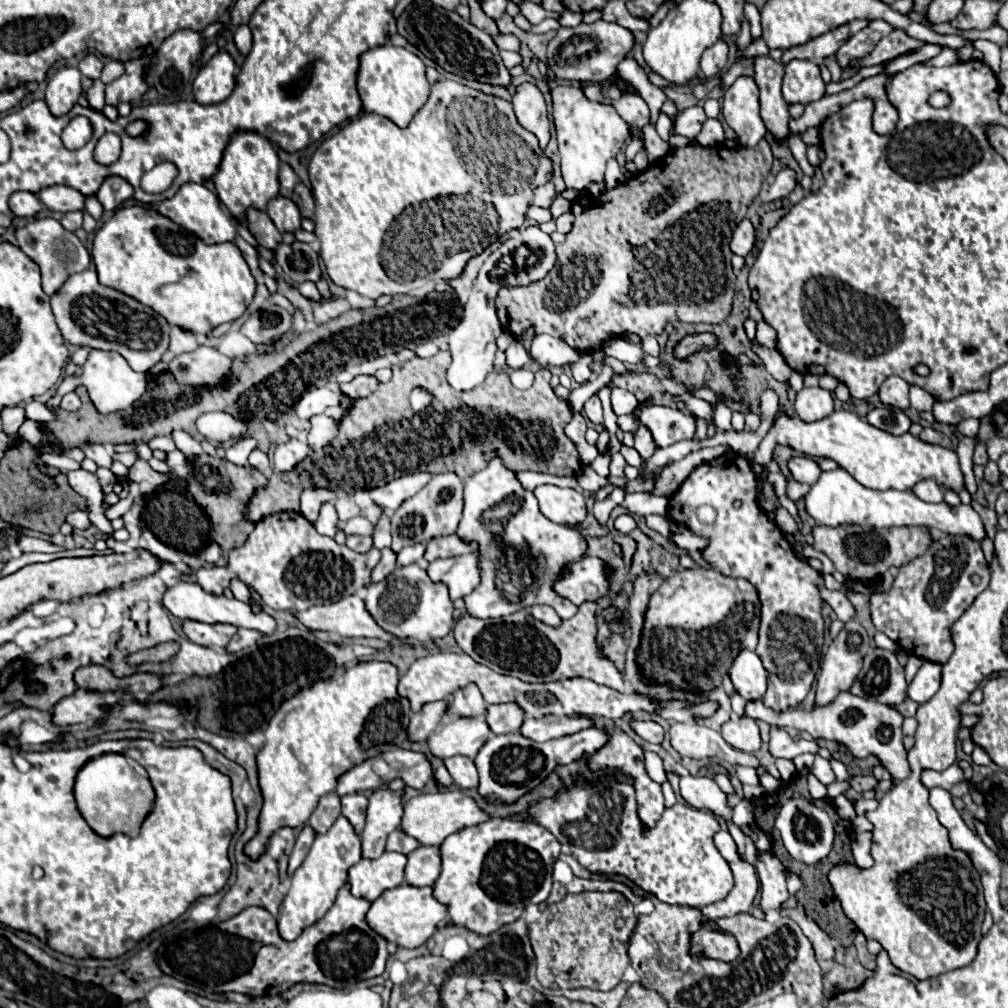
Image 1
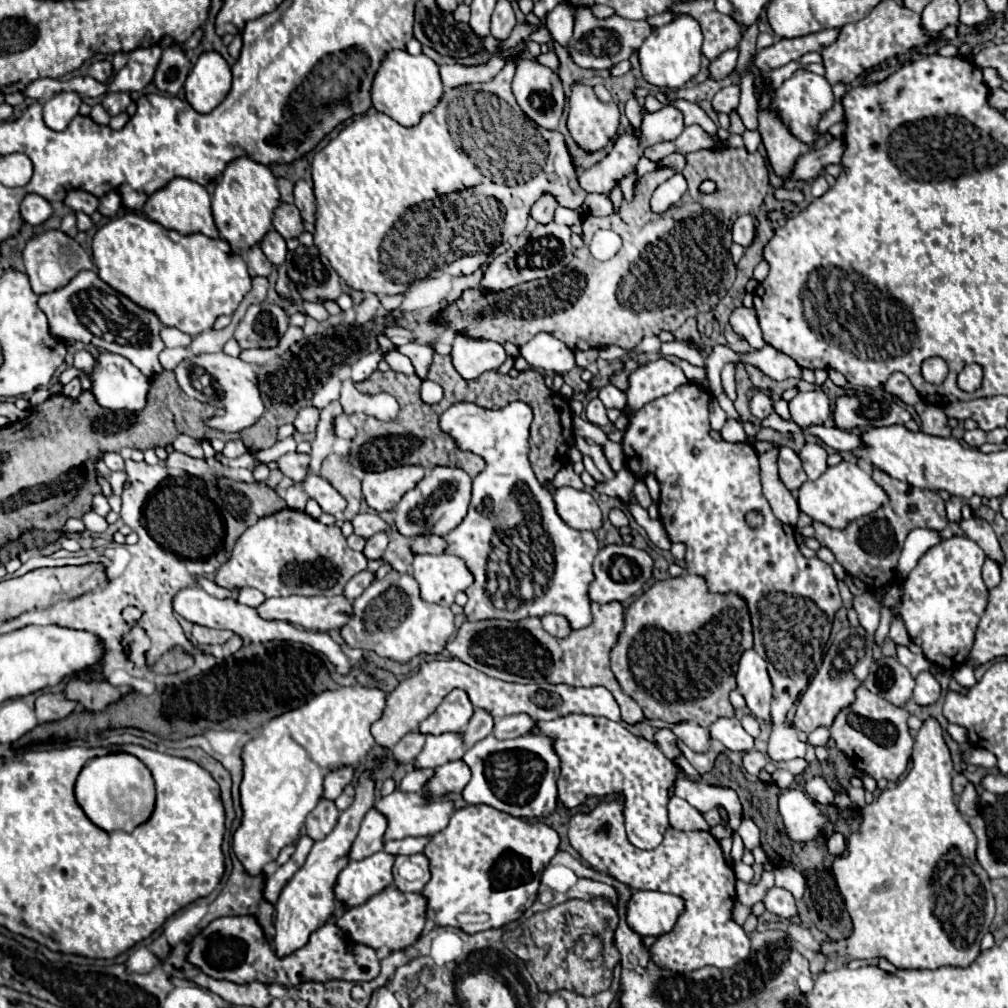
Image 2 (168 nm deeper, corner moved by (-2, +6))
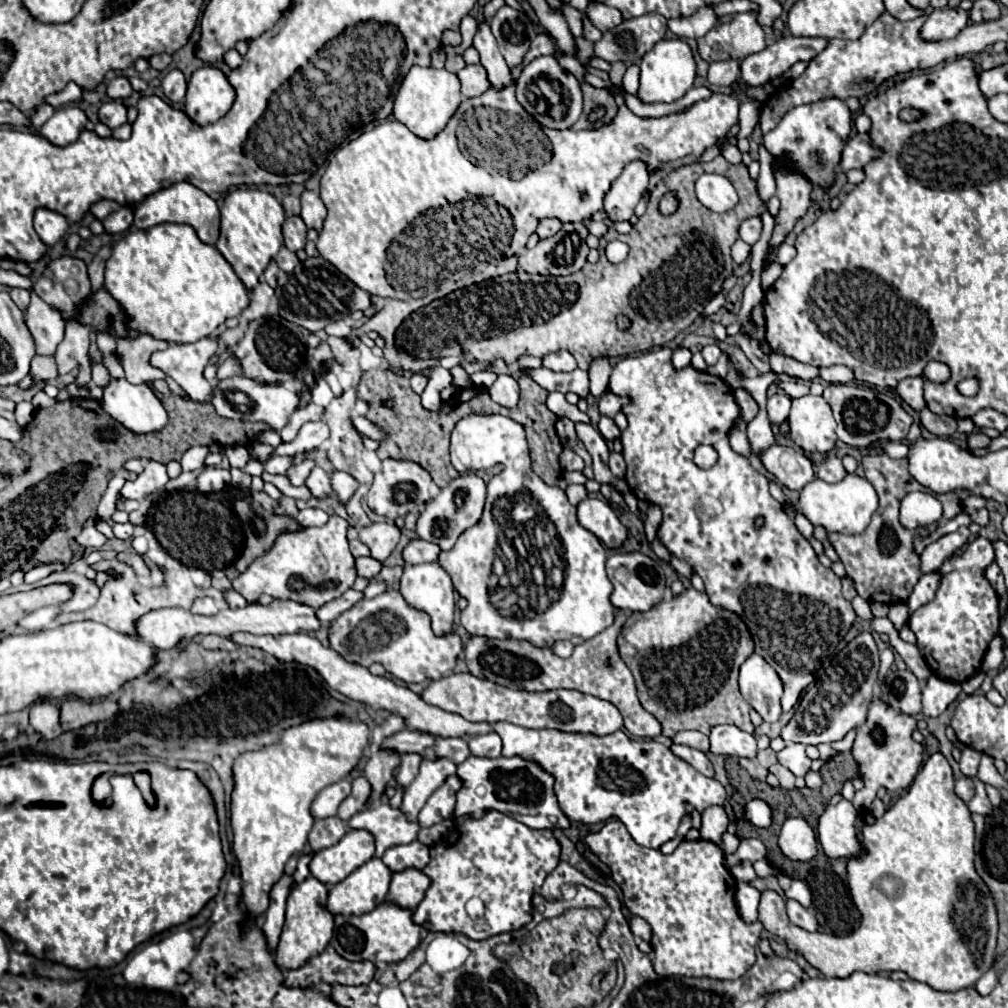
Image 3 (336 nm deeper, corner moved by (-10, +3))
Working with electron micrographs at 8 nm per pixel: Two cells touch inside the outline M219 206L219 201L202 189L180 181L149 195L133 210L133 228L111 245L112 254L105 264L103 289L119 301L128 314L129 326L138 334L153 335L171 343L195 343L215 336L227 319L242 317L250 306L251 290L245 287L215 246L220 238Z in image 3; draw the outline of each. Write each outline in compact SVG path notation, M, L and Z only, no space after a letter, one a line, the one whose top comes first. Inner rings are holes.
M176 182L170 187L149 195L141 204L137 204L133 210L133 228L150 229L165 223L190 225L195 229L200 240L215 245L220 238L221 213L219 206L219 201L212 199L192 183Z
M165 223L156 225L154 228L150 229L131 228L130 230L125 231L119 241L116 241L116 243L113 242L111 250L112 254L110 255L110 259L108 259L105 264L103 289L106 289L116 301L119 301L122 308L125 309L126 314L128 314L129 326L131 326L133 330L137 330L137 333L140 335L153 335L153 337L165 339L166 341L171 341L171 343L195 343L195 341L199 341L199 339L215 336L218 329L224 327L227 319L230 319L231 317L242 317L245 309L251 304L251 290L245 287L244 283L240 280L240 277L238 277L236 272L234 272L234 269L232 269L230 263L224 259L224 255L216 249L215 245L210 245L200 240L195 229L190 227L190 225Z

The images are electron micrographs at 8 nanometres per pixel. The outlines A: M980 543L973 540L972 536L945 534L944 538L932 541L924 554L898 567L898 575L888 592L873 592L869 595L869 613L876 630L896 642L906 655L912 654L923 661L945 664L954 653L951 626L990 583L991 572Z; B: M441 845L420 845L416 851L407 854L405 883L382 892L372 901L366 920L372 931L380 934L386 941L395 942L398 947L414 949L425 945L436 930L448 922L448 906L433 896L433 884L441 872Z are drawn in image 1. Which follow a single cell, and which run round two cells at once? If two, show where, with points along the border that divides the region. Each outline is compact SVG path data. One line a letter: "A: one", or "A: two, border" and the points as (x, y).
A: one
B: two, border (405, 883), (410, 883), (413, 886), (432, 886)

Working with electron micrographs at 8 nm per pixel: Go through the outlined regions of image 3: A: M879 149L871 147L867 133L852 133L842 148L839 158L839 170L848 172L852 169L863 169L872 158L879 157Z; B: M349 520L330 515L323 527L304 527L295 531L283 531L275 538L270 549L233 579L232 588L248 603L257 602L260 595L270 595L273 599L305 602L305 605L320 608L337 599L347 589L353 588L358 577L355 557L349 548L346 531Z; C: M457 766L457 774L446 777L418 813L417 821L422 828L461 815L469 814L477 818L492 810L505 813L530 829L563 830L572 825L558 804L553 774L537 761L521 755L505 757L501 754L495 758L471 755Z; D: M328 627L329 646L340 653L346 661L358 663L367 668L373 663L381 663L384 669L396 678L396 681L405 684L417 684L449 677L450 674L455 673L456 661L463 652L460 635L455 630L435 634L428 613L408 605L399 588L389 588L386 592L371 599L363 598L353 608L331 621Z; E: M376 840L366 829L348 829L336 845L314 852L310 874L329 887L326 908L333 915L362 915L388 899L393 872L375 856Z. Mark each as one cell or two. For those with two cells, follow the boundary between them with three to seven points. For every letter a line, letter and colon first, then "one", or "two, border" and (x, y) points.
A: one
B: one
C: two, border (457, 773), (461, 778), (462, 784), (457, 791), (451, 817)
D: one
E: two, border (374, 856), (358, 866), (342, 880), (329, 887)

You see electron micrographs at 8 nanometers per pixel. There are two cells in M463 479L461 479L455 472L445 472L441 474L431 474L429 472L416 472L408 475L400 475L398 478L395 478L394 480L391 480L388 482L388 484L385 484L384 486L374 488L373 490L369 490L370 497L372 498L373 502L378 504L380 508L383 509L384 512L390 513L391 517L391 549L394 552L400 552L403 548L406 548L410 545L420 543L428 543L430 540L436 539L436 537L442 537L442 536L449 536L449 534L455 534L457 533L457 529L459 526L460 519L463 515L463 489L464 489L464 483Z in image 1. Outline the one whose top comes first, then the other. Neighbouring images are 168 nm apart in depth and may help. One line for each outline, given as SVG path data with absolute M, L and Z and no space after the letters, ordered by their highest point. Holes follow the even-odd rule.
M423 471L400 475L384 486L369 490L369 495L384 512L393 513L404 501L424 488L432 476L431 473Z
M455 472L433 474L424 488L404 501L395 512L390 513L391 549L398 553L418 542L428 543L436 537L457 533L463 515L463 481Z

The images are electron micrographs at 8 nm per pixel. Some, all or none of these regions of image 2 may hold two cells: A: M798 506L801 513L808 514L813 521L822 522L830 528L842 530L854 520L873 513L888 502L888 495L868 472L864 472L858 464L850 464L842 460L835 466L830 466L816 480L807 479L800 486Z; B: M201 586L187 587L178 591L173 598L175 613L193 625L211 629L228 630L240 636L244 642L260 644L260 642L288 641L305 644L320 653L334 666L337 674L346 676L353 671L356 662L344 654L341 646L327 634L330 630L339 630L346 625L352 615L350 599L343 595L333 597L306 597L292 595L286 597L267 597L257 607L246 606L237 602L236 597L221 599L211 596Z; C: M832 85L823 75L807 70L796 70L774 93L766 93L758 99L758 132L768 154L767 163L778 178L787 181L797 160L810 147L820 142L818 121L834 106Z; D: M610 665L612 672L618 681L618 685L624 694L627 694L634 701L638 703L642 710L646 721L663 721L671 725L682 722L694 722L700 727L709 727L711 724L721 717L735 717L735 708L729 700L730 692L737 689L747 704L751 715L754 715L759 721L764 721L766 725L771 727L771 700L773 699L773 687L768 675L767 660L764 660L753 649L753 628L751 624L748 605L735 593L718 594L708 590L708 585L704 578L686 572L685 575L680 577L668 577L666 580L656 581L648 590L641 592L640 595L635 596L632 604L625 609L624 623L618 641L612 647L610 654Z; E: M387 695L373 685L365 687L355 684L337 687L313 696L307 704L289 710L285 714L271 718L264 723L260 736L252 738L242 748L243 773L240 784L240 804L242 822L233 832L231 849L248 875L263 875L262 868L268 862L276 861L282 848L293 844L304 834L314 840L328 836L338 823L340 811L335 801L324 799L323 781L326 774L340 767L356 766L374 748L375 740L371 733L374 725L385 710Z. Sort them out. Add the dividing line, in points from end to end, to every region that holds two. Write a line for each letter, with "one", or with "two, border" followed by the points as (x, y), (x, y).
A: one
B: two, border (255, 607), (254, 609), (263, 619), (288, 621), (305, 629), (324, 631), (326, 633)
C: two, border (773, 93), (767, 107), (779, 117), (783, 125), (790, 132), (802, 142), (811, 146)
D: two, border (752, 649), (747, 649), (738, 660), (738, 667), (735, 671), (737, 688)
E: two, border (322, 797), (307, 814), (304, 821), (304, 831)

